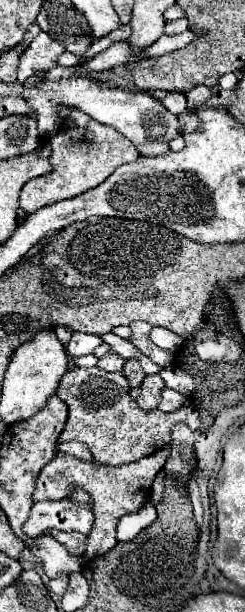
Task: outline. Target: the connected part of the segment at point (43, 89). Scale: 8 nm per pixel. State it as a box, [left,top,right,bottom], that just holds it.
[20,74,180,156]

